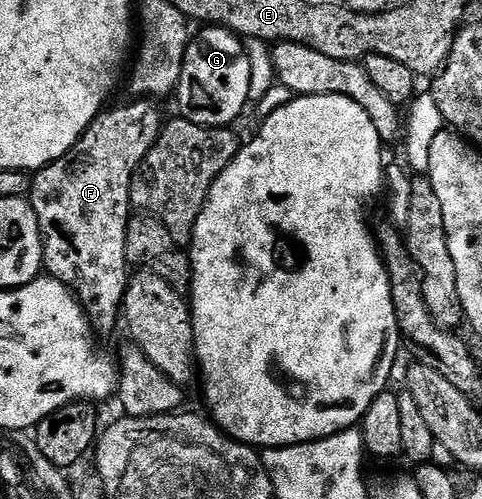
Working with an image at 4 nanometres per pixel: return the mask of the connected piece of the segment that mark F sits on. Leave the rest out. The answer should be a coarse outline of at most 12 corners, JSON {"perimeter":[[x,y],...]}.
{"perimeter":[[153,99],[99,112],[33,173],[45,271],[120,324]]}

